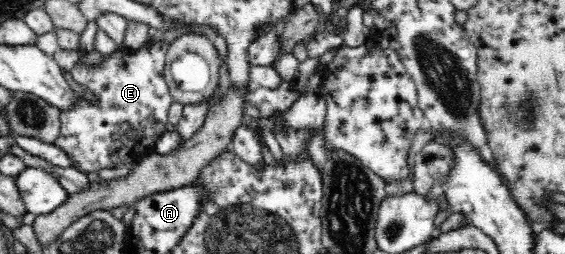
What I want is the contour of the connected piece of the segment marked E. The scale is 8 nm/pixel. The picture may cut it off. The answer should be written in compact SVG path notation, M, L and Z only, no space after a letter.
M156 39L149 45L144 44L138 49L122 49L122 45L109 54L101 54L101 61L95 65L80 63L80 60L69 71L72 82L80 84L89 90L95 101L90 101L84 95L75 94L75 101L71 107L62 109L59 114L60 132L51 143L66 152L71 166L82 174L100 172L106 168L116 168L122 164L138 163L141 158L154 152L156 139L168 128L168 111L174 98L164 81L164 64L166 54L171 42Z

